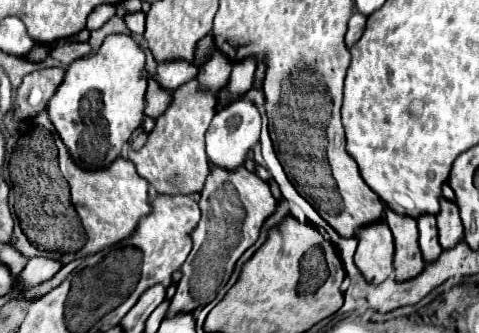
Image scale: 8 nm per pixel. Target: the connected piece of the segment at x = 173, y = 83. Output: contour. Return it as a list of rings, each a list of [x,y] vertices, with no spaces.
[[[168,61],[160,63],[154,79],[162,89],[176,89],[198,75],[198,67],[186,61]]]

